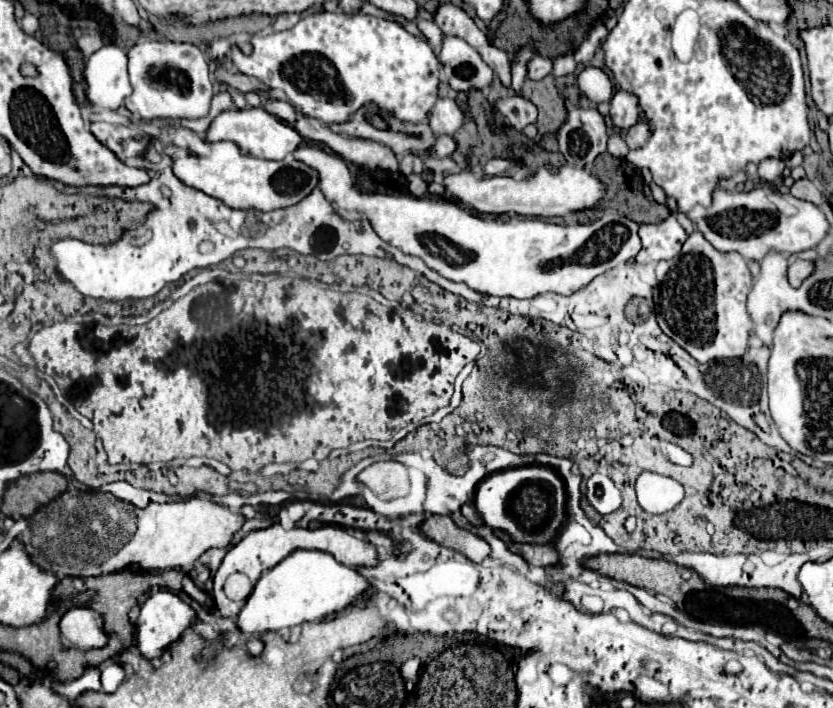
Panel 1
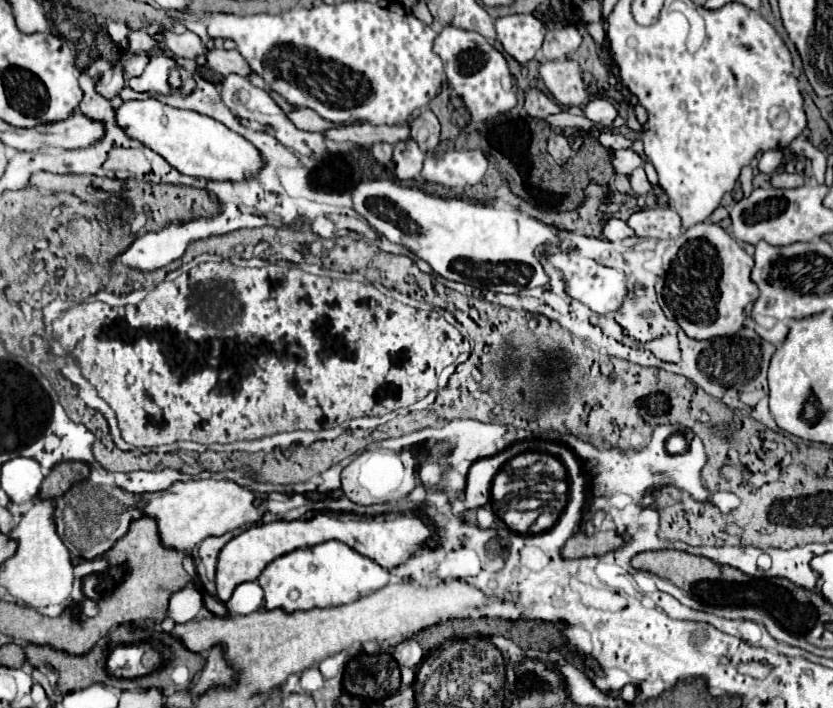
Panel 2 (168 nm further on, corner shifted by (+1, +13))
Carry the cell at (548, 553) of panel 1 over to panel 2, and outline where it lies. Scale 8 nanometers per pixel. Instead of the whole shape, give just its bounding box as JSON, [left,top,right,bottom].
[563,529,623,559]

